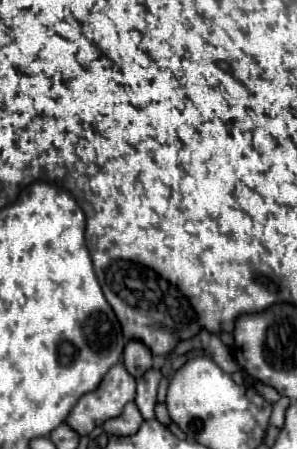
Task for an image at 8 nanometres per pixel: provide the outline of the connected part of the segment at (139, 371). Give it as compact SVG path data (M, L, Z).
M131 339L127 345L125 345L125 357L123 357L123 363L127 367L127 371L139 379L147 369L151 369L151 363L153 363L153 355L149 351L149 347L137 339Z

